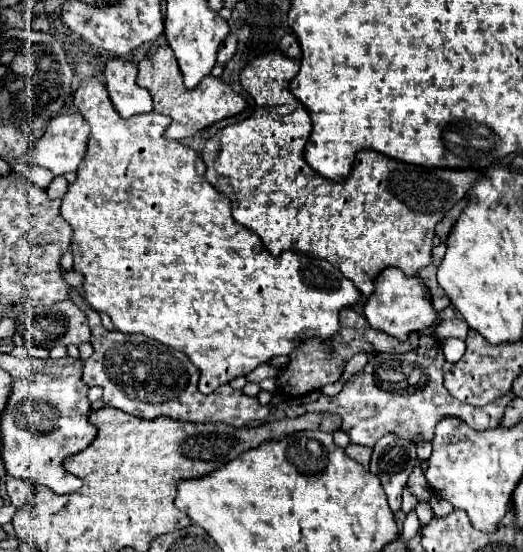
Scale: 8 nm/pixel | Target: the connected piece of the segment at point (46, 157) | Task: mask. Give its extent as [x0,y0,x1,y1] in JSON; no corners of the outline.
[29,114,91,174]

